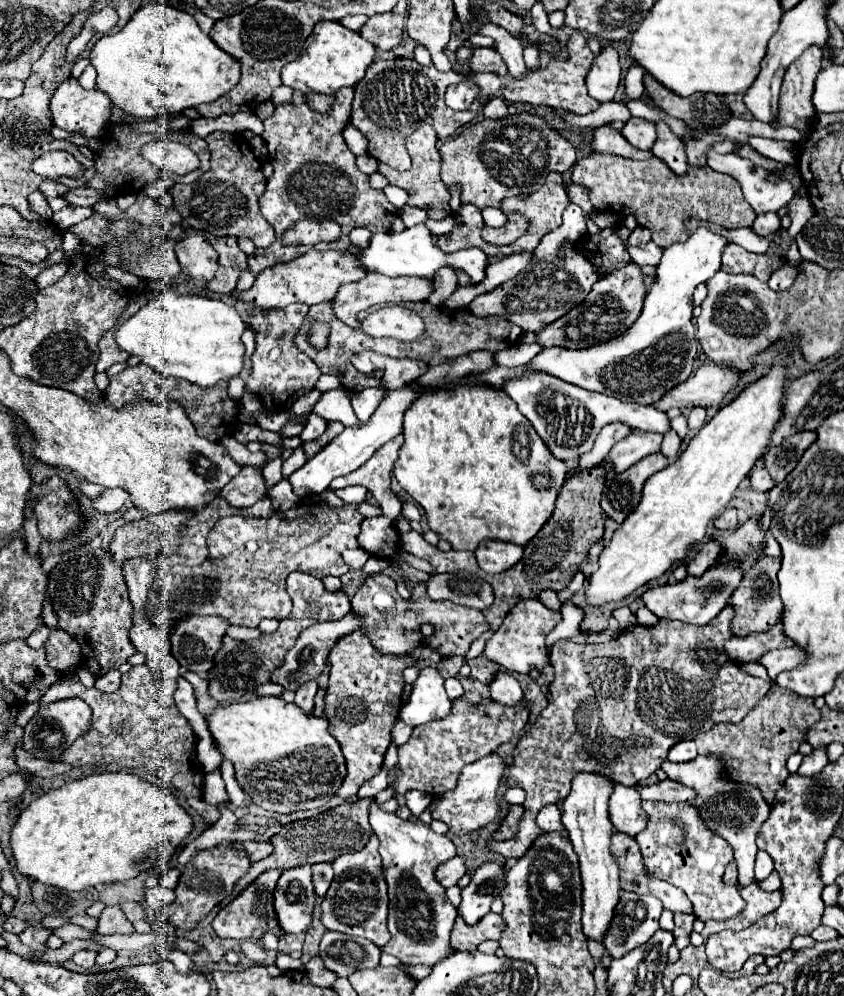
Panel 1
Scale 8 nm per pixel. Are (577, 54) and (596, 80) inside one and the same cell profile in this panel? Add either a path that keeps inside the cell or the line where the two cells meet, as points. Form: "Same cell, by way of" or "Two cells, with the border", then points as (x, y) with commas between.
Two cells, with the border (595, 55), (592, 67), (590, 68), (588, 75), (586, 76), (585, 83), (588, 92), (590, 93), (590, 96), (592, 98), (595, 98), (600, 103)

